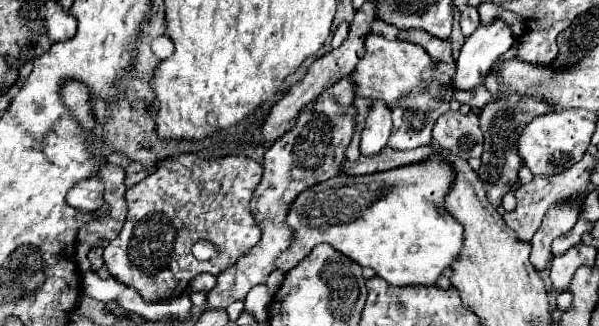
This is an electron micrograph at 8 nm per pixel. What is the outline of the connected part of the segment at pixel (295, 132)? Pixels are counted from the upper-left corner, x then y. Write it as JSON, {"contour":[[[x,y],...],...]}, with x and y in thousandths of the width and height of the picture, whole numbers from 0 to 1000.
{"contour":[[[588,233],[568,239],[551,276],[541,276],[521,319],[521,331],[504,337],[497,350],[491,387],[471,411],[441,472],[441,540],[431,577],[424,583],[424,607],[417,620],[421,656],[437,706],[437,730],[427,755],[421,755],[411,779],[404,779],[387,816],[364,840],[364,871],[347,896],[344,945],[377,945],[394,920],[407,920],[417,883],[427,871],[441,871],[444,853],[461,822],[464,779],[477,773],[487,755],[491,706],[484,706],[477,669],[491,607],[514,583],[518,571],[551,552],[571,534],[574,466],[584,448],[584,429],[594,399],[594,344],[591,337],[591,245]]]}

